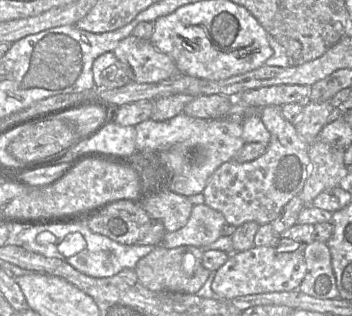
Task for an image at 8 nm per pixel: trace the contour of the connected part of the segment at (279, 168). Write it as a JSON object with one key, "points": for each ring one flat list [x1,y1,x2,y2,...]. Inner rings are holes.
{"points":[[265,106,259,115,270,133,265,153,250,162,223,163,210,176,202,192,204,204,220,212,226,223,236,228,246,222,264,225,275,220,284,206,301,193,309,173,309,145,298,135,295,125,283,117,281,107]]}

